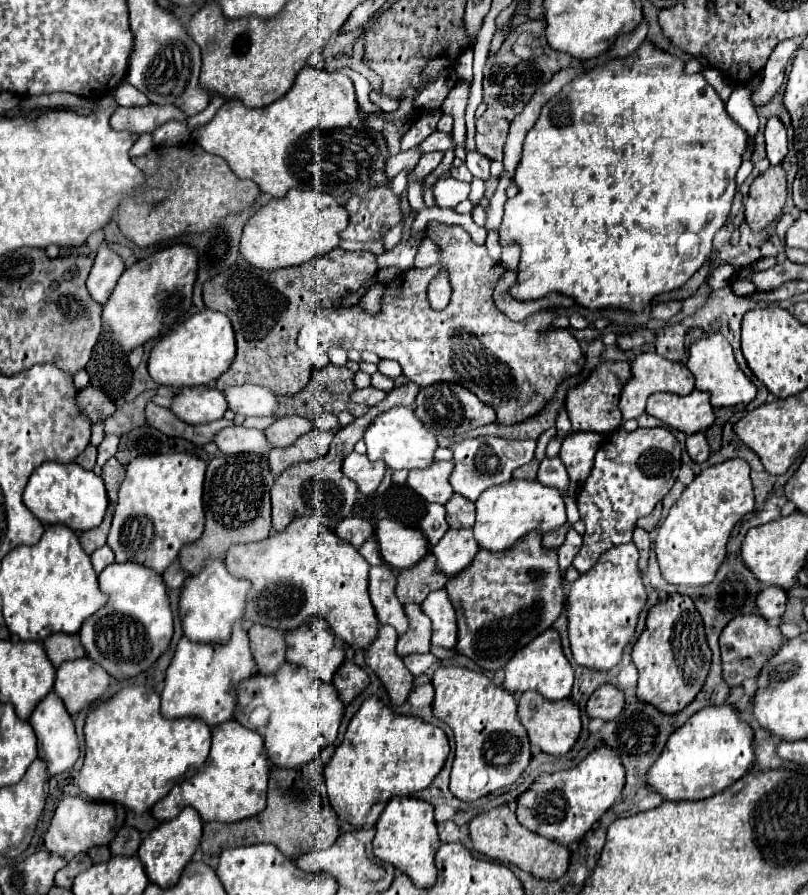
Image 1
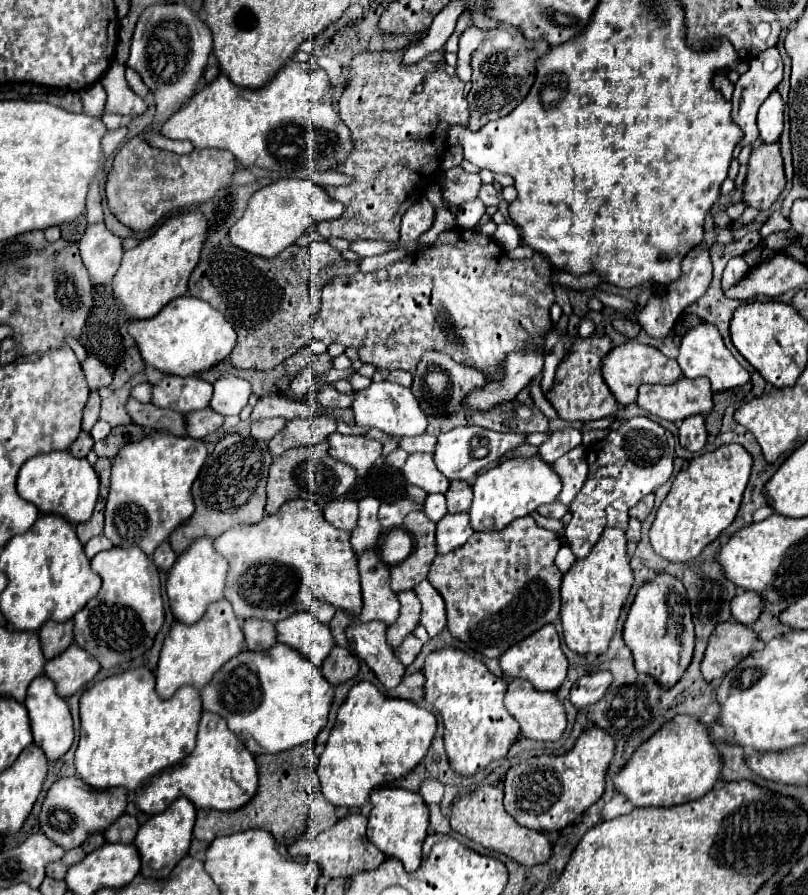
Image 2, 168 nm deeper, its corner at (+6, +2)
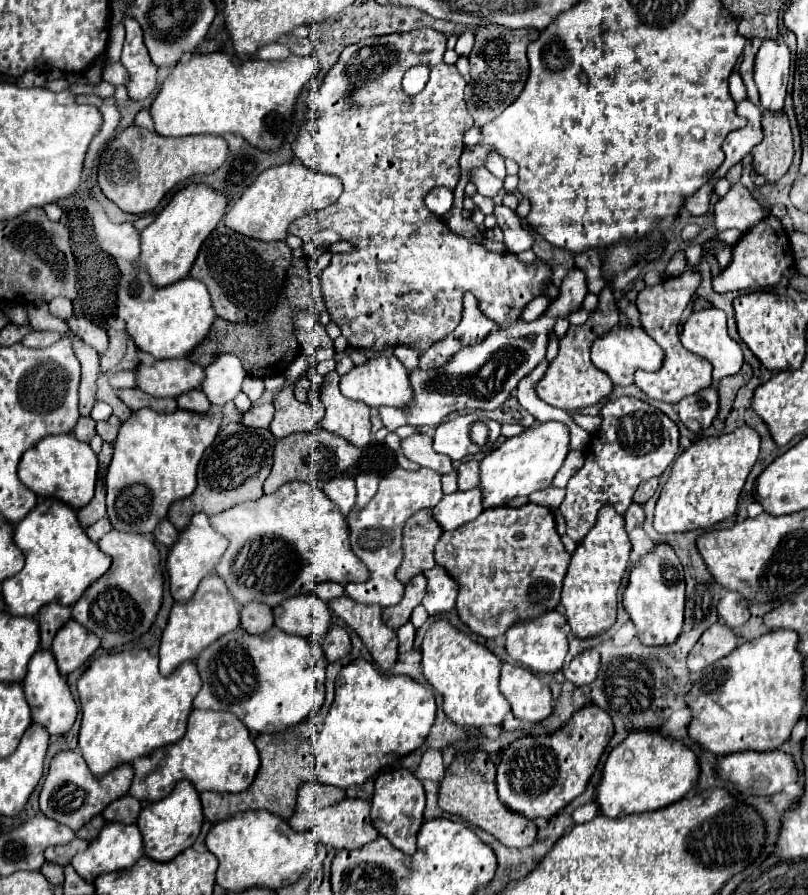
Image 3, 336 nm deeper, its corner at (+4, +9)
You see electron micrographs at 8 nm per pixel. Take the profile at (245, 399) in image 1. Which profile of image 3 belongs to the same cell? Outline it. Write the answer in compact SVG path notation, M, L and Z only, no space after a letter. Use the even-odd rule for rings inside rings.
M220 354L204 368L202 392L208 396L210 404L224 406L240 392L244 376L246 370L234 354Z

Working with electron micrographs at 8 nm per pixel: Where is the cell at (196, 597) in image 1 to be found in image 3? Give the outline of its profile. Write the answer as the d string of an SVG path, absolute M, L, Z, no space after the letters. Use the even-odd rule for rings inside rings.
M204 512L194 514L192 520L190 520L190 524L178 534L178 540L172 544L170 554L168 554L168 560L166 560L166 568L168 568L168 576L170 576L172 598L174 600L188 600L196 592L200 580L204 576L208 576L208 574L214 572L214 566L222 558L226 546L228 546L226 538L210 526L208 516Z

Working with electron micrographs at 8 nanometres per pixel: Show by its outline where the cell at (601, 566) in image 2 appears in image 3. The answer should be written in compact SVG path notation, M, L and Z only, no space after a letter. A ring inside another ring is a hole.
M604 506L598 512L596 524L572 554L572 562L564 576L560 604L564 608L564 616L574 636L578 638L596 636L616 622L616 604L618 604L616 594L630 560L630 548L632 544L624 530L622 516L614 508Z

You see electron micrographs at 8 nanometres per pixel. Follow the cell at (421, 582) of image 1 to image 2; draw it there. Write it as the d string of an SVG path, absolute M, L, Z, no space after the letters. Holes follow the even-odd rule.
M422 511L408 513L402 525L414 535L414 551L402 563L390 569L390 589L394 593L414 589L420 581L424 581L436 557L434 523L430 523Z

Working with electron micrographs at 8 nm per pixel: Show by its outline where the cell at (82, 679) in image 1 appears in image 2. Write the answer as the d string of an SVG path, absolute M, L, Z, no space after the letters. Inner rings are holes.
M72 645L72 649L66 649L60 657L48 661L44 671L46 677L54 681L56 693L68 699L96 677L100 665L88 651L80 649L78 645Z

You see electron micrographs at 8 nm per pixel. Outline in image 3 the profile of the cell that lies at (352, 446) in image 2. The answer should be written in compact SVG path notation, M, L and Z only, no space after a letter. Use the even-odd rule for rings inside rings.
M336 370L324 376L324 384L318 390L320 402L326 408L322 418L322 428L340 434L358 448L364 448L370 442L370 406L358 400L346 398L338 388L340 376Z

